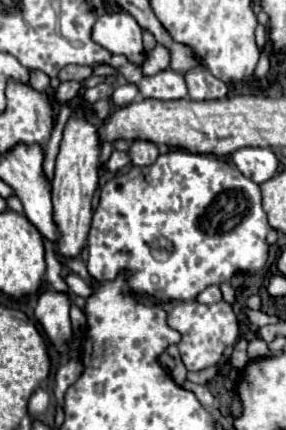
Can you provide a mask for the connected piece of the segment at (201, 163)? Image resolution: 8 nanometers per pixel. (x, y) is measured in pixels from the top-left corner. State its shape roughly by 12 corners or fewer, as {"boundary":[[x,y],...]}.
{"boundary":[[184,149],[104,185],[88,273],[192,301],[268,261],[258,183]]}

